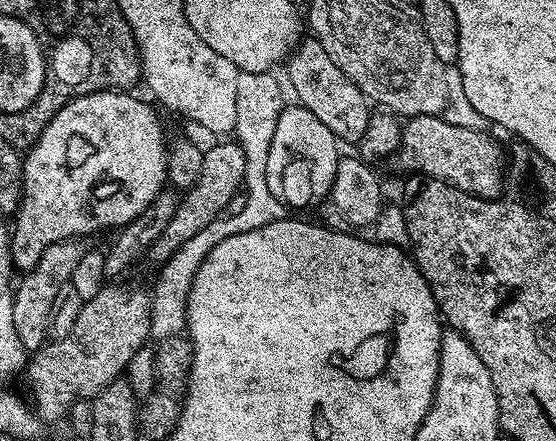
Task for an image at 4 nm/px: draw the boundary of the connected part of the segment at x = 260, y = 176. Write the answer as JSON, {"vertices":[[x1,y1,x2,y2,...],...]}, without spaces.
{"vertices":[[242,72,238,74,238,91,234,97,237,106,235,143,239,144,242,154,246,154,246,174,244,175,243,191,246,193,246,206,233,216,224,214,219,220,210,222,206,230,198,230,194,238,182,242,172,257,159,265,156,285,151,285,150,295,152,309,150,310,150,330,153,341,165,340,171,336,181,335,185,331,186,321,184,310,188,303,188,291,194,282,194,274,198,266,222,242,222,238,230,238,234,234,246,234,246,230,258,230,258,226,266,226,270,222,285,219,286,205,280,197,270,194,270,186,266,182,266,158,270,158,270,142,274,142,274,130,278,126,278,118,284,113,285,89,275,80,272,72]]}

